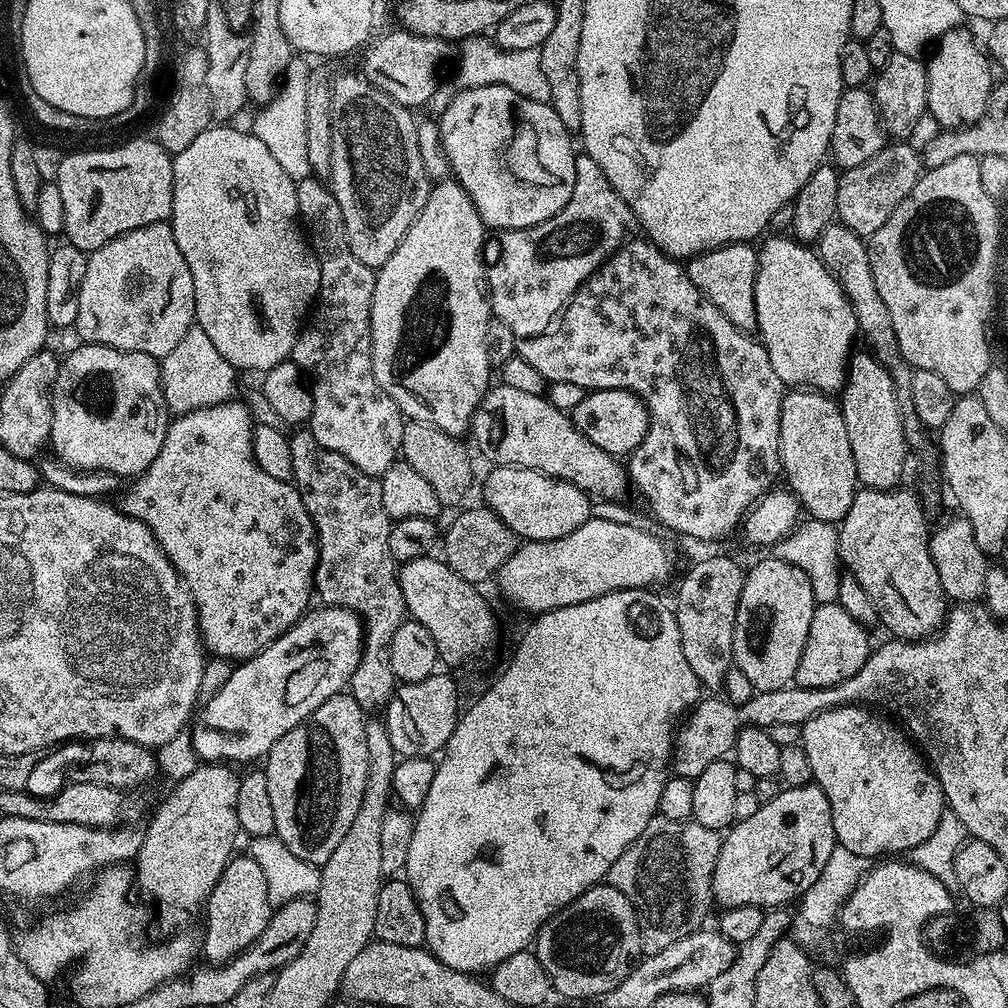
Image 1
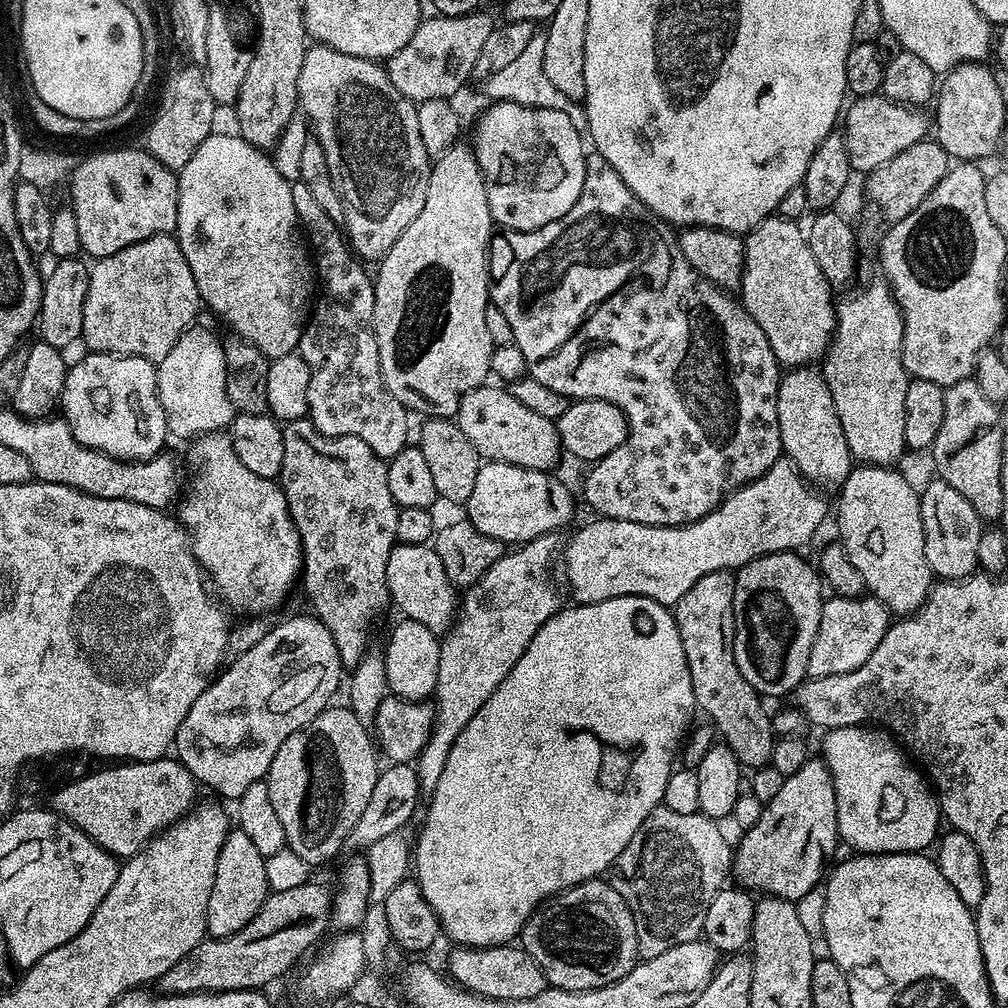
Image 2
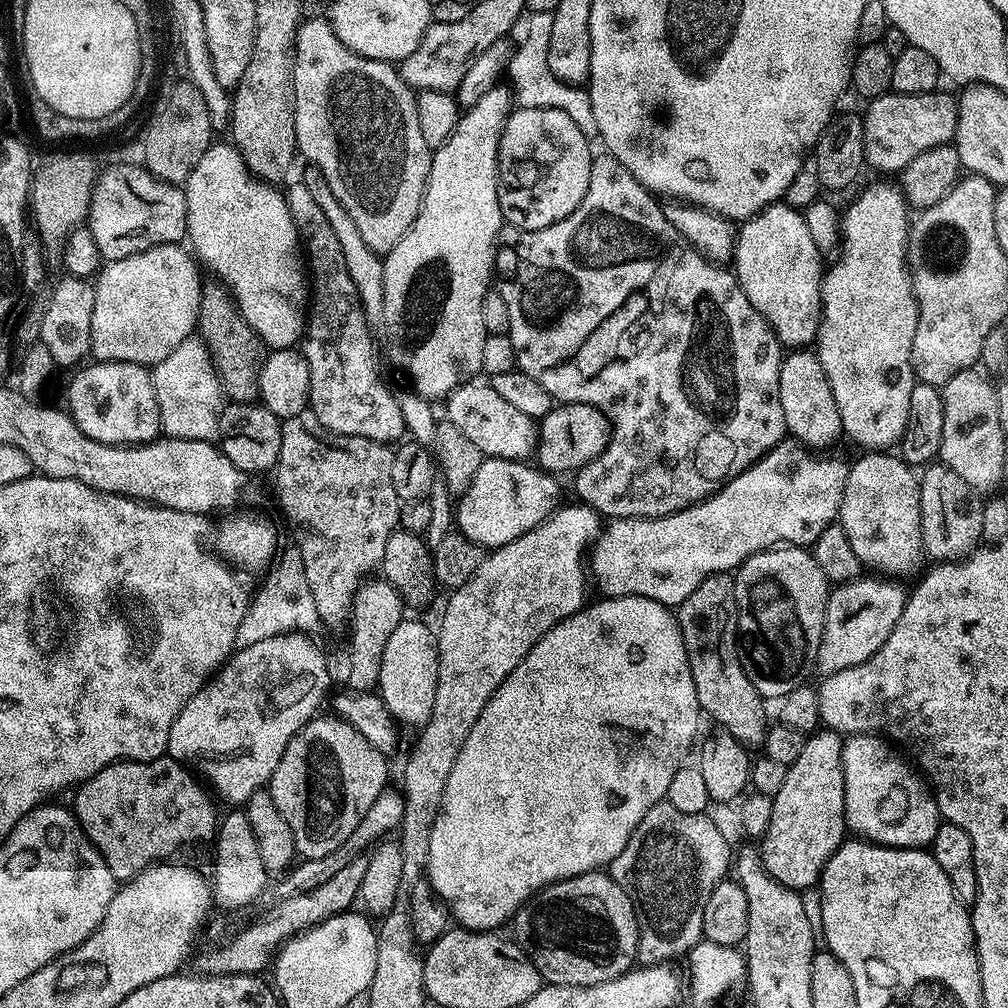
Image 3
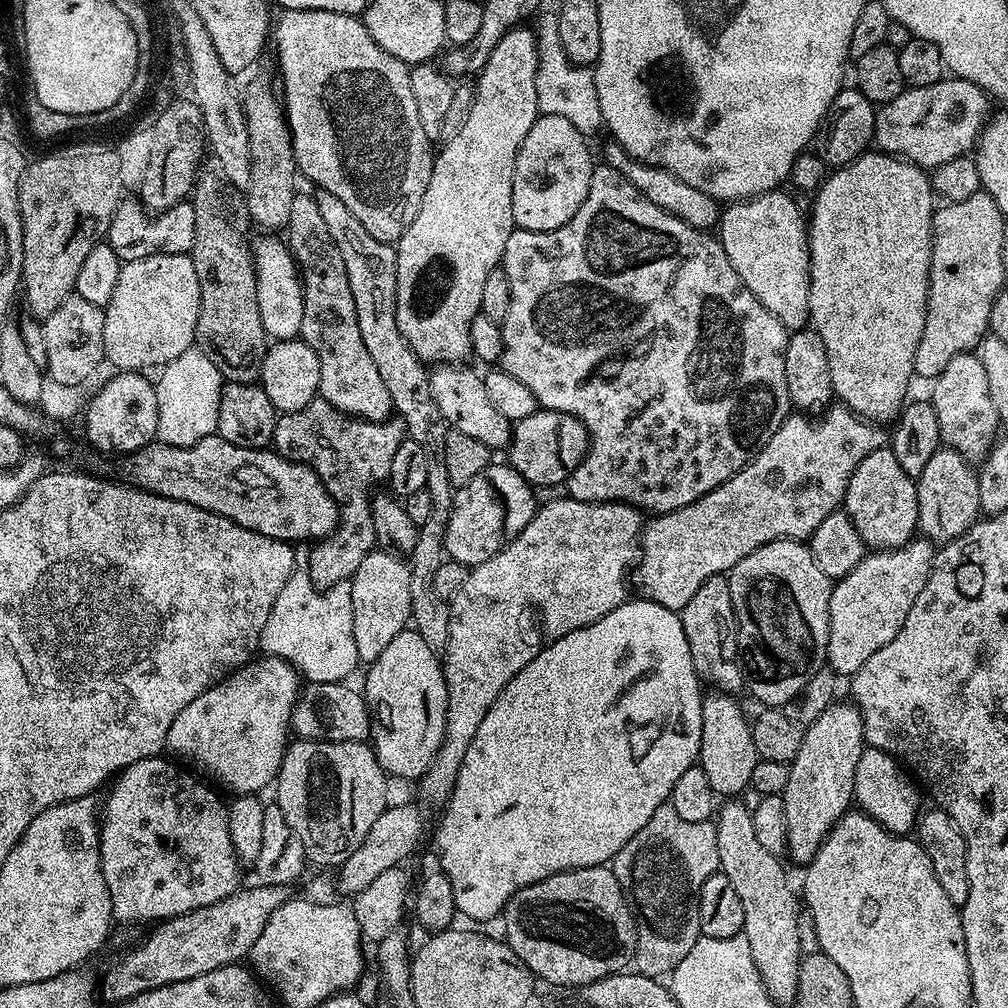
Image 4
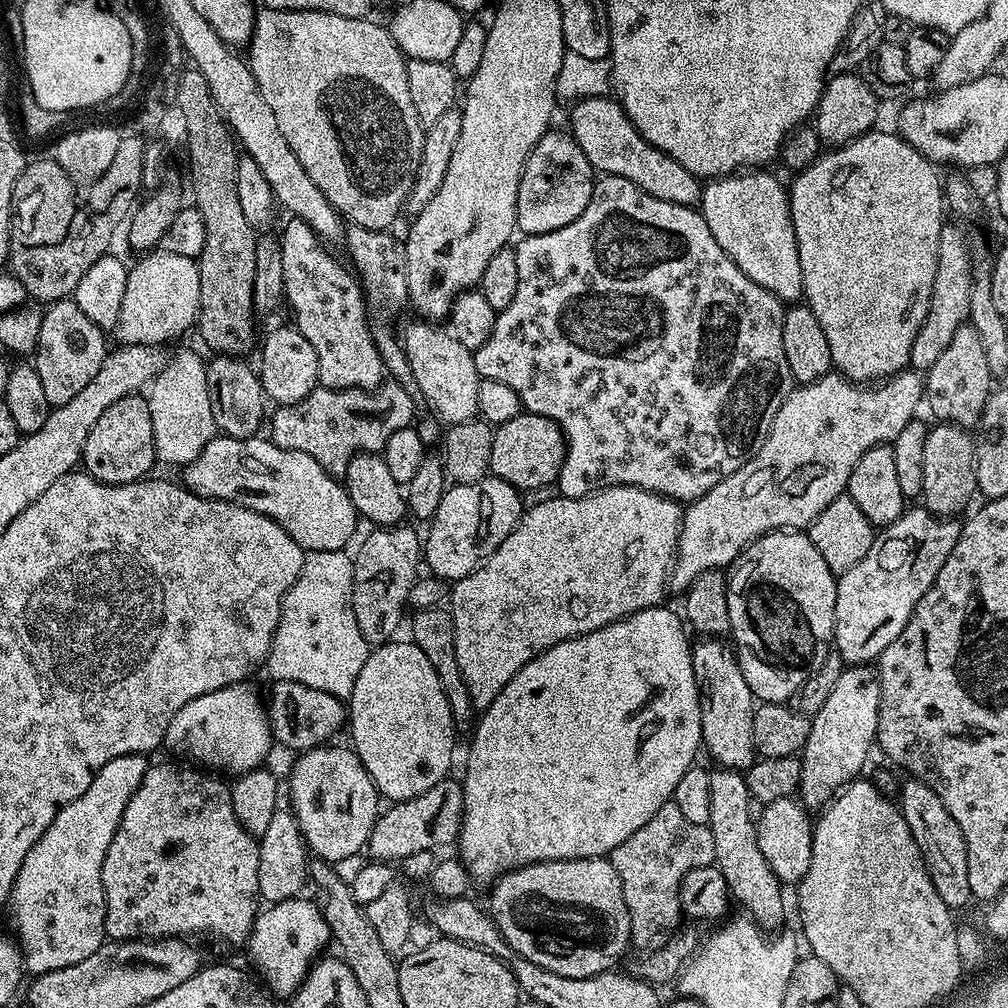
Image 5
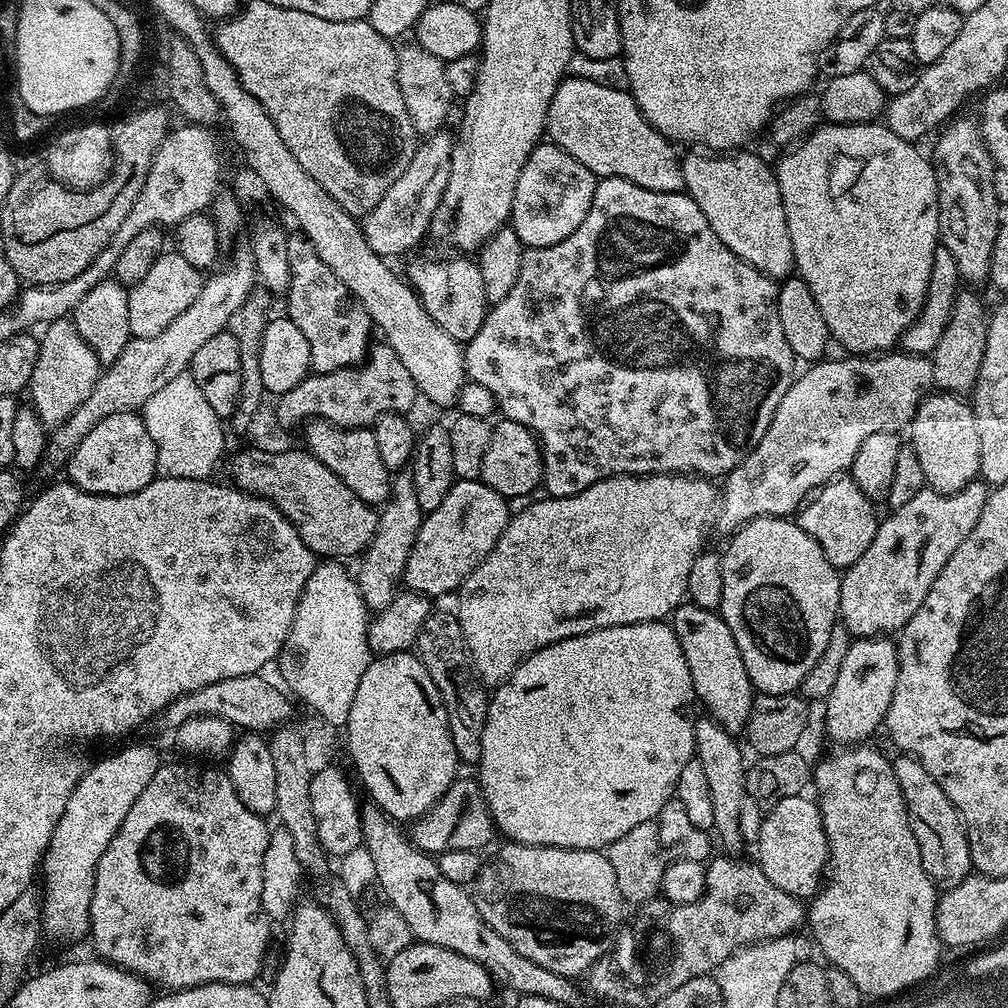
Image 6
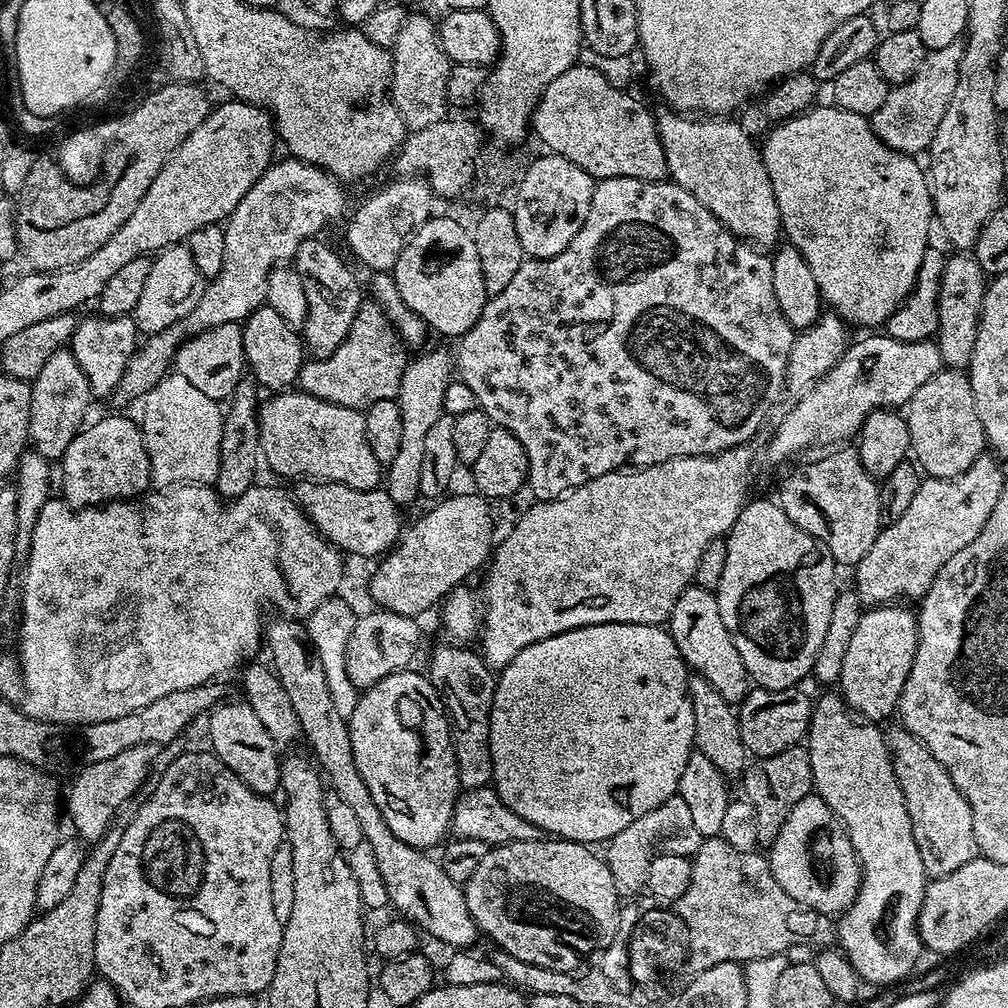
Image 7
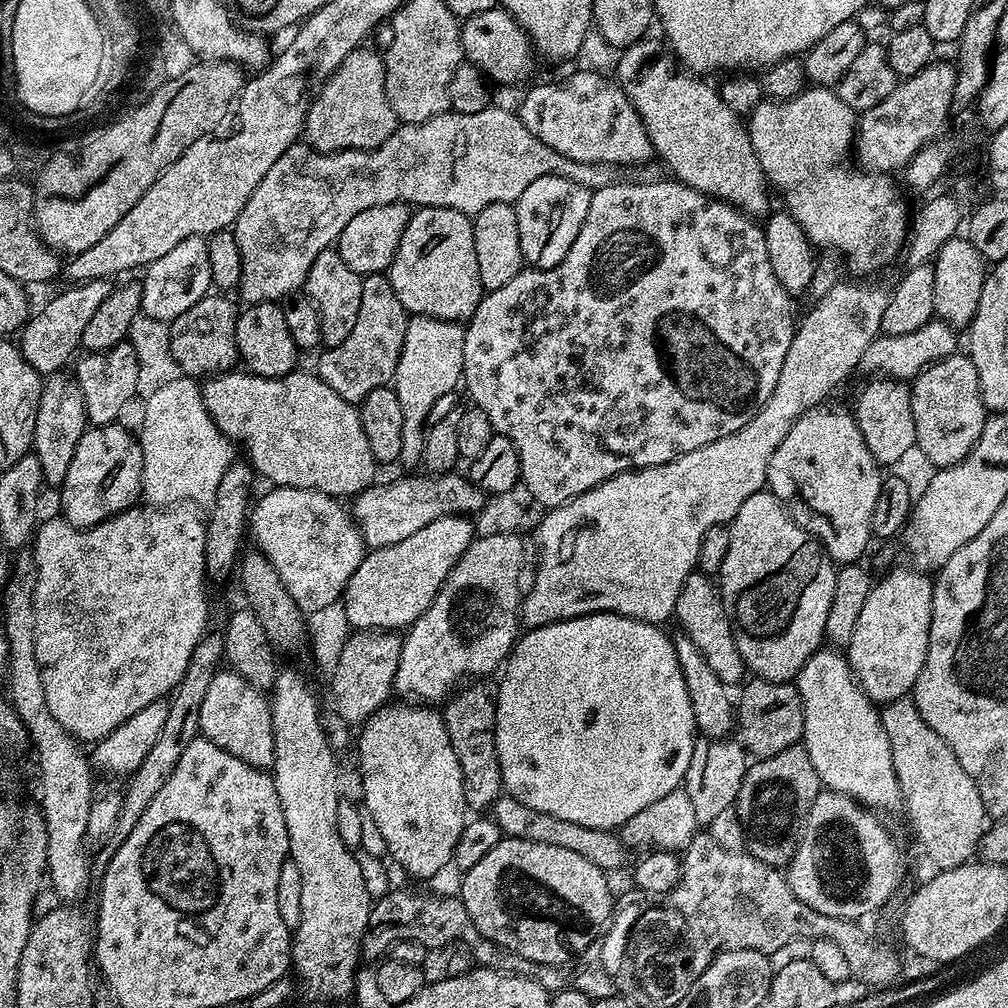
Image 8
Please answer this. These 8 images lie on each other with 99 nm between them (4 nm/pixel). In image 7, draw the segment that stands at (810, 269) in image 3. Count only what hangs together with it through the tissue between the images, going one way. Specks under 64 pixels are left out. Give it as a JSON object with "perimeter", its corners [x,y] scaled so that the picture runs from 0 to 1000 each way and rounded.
{"perimeter":[[[659,109],[651,115],[651,128],[661,153],[666,182],[688,192],[708,216],[715,218],[735,238],[762,248],[775,237],[772,200],[768,200],[768,185],[764,185],[755,148],[729,118],[691,117]]]}

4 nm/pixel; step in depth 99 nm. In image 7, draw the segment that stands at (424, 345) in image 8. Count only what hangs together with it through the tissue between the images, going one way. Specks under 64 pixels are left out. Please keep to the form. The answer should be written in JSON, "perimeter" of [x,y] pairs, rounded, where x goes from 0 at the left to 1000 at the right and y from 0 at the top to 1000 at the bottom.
{"perimeter":[[[427,345],[410,352],[399,373],[399,383],[395,394],[399,407],[399,439],[397,439],[391,458],[383,461],[383,471],[379,476],[380,483],[395,502],[409,500],[412,496],[418,495],[415,477],[417,477],[419,467],[423,430],[431,424],[431,419],[435,419],[435,415],[440,412],[442,383],[450,373],[449,350],[443,349],[440,345]]]}

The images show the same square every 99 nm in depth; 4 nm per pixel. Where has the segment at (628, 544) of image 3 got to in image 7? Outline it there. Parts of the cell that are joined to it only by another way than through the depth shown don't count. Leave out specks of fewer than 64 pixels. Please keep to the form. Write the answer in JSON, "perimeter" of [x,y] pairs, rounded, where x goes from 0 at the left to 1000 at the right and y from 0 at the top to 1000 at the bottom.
{"perimeter":[[[880,331],[854,333],[857,333],[854,337],[846,336],[842,340],[831,360],[797,390],[791,396],[794,398],[775,415],[762,440],[764,459],[774,460],[805,440],[829,442],[844,438],[841,436],[852,430],[864,409],[889,407],[900,402],[907,387],[938,364],[935,351],[925,337],[891,339],[891,335],[883,335]]]}

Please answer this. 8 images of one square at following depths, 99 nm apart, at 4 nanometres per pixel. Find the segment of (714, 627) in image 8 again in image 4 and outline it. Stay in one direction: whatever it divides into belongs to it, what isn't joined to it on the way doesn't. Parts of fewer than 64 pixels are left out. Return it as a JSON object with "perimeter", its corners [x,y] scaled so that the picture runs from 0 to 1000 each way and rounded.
{"perimeter":[[[707,686],[707,690],[699,689],[696,700],[696,736],[692,761],[700,764],[700,772],[704,780],[714,792],[730,792],[737,782],[741,783],[746,776],[748,760],[752,753],[748,744],[746,719],[743,711],[738,711],[729,689]]]}

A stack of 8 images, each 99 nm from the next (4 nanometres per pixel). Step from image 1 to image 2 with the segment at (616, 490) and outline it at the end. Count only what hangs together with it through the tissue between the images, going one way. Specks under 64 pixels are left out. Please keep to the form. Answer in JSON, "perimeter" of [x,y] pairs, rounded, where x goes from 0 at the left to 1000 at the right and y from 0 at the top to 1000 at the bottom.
{"perimeter":[[[477,383],[460,390],[450,414],[458,431],[466,435],[466,442],[470,442],[476,453],[484,458],[509,460],[535,468],[551,465],[551,460],[558,453],[558,445],[549,417],[538,415],[538,411],[530,411],[530,407],[518,403],[503,384],[484,384]]]}

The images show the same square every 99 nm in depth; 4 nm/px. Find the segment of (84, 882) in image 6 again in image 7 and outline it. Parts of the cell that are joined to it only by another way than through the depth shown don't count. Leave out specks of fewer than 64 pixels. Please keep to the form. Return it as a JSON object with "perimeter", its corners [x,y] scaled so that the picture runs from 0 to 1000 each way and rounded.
{"perimeter":[[[154,738],[135,739],[123,744],[109,755],[95,756],[81,762],[75,775],[71,778],[71,787],[65,790],[65,810],[71,813],[71,817],[80,825],[78,828],[84,834],[94,835],[109,819],[113,808],[126,794],[132,793],[135,785],[143,778],[147,765],[152,765],[157,749]]]}

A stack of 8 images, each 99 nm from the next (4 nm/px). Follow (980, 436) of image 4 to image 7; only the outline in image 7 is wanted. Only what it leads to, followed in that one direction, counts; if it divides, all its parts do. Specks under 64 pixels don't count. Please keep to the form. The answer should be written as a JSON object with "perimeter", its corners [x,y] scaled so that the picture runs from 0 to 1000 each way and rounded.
{"perimeter":[[[944,252],[937,259],[936,276],[931,296],[931,327],[927,340],[935,351],[935,359],[944,367],[959,366],[966,351],[966,339],[970,335],[972,309],[976,299],[978,272],[970,264],[967,253]]]}

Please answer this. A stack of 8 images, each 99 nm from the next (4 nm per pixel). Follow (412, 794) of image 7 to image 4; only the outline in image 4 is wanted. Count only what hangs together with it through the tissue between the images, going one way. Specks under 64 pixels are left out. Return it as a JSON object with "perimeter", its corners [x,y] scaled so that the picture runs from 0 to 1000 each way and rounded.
{"perimeter":[[[402,625],[388,635],[387,641],[383,641],[379,649],[375,649],[370,659],[364,660],[363,666],[365,672],[361,675],[359,689],[365,698],[365,711],[369,718],[367,737],[373,745],[375,756],[386,771],[416,775],[417,770],[427,760],[431,748],[435,748],[442,720],[444,689],[438,652],[430,643],[423,641],[423,637],[419,637],[416,629]]]}

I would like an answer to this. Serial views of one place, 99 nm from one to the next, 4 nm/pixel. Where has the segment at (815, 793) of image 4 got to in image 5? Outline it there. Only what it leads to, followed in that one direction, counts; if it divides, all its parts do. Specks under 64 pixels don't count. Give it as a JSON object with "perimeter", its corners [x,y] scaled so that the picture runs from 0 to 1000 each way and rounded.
{"perimeter":[[[861,661],[838,662],[831,677],[827,677],[827,685],[823,685],[823,692],[815,696],[815,704],[805,711],[804,728],[793,751],[795,783],[813,782],[815,789],[825,792],[856,767],[853,765],[861,754],[861,745],[867,742],[872,699],[870,668]]]}

